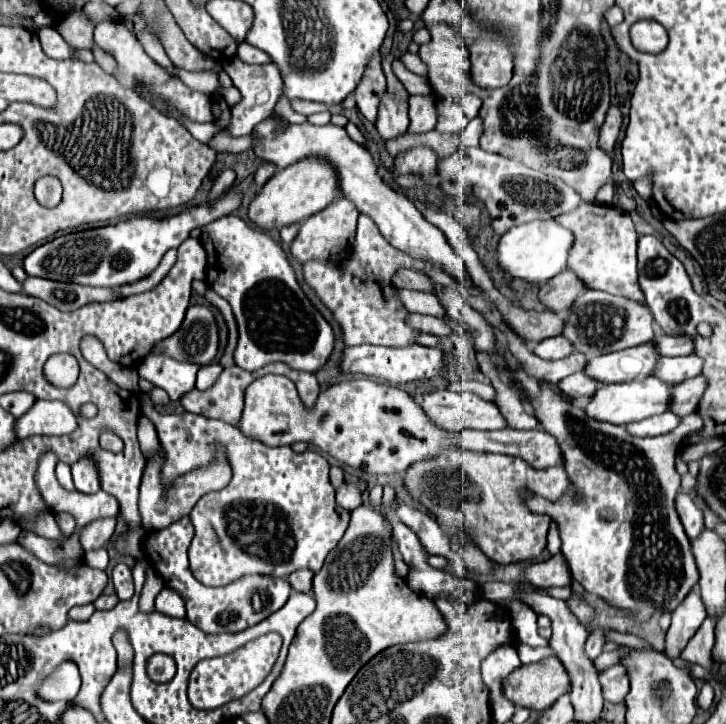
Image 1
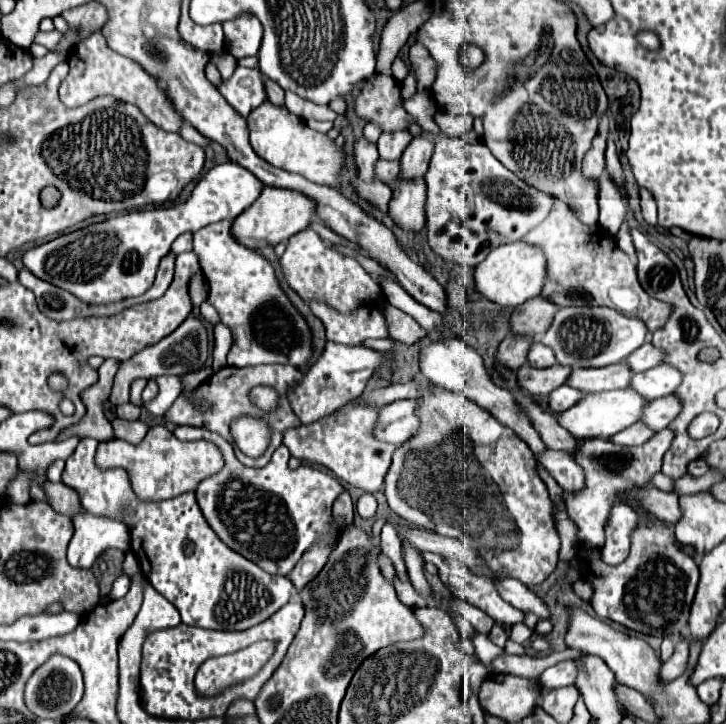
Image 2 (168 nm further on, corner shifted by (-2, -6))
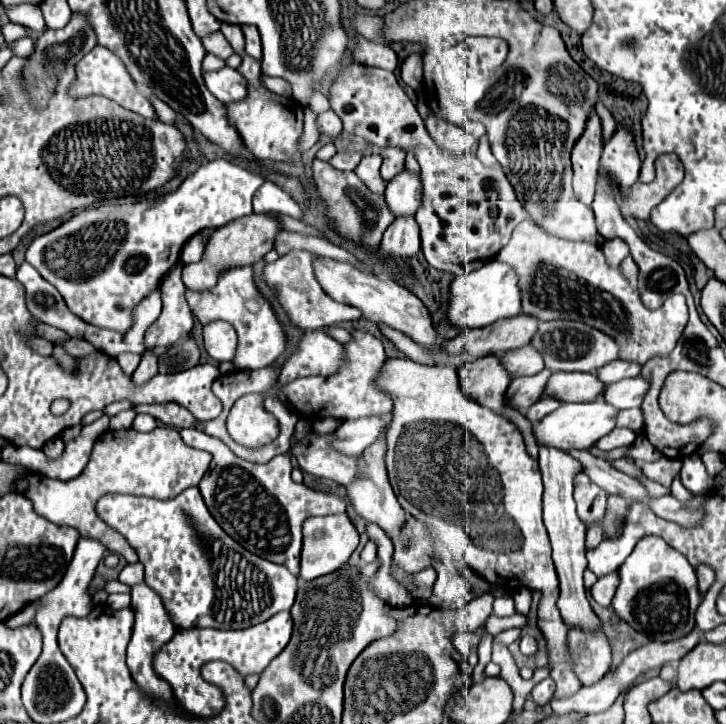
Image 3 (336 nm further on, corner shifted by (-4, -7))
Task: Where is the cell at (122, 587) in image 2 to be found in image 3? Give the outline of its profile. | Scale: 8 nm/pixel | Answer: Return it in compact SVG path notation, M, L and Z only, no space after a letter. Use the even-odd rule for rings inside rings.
M109 594L107 604L109 604L113 610L129 608L129 604L131 604L131 596L129 596L129 594Z

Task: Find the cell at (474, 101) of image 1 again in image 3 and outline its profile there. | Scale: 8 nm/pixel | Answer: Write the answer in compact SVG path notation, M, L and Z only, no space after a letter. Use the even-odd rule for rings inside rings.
M483 135L483 138L479 140L479 150L477 150L477 158L485 164L485 166L495 166L497 160L493 158L491 150L489 150L489 142L487 142L487 135Z

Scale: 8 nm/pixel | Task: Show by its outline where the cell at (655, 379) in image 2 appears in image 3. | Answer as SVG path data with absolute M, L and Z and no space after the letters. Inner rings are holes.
M641 376L627 378L627 380L621 380L621 382L609 384L603 390L601 398L603 398L603 402L611 404L617 410L639 408L641 406L641 398L645 396L647 388L649 388L649 382L645 378L641 378Z

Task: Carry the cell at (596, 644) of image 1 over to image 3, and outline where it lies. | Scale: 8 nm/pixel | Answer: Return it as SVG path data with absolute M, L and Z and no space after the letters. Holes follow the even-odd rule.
M545 678L541 680L533 690L531 690L531 700L537 704L537 706L545 706L551 702L553 698L553 680L551 678Z

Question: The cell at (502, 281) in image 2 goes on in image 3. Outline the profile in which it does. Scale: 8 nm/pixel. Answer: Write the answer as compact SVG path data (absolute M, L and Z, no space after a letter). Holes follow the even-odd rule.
M489 260L487 266L459 276L451 282L447 318L457 328L483 328L501 318L513 318L521 312L521 292L517 290L517 276L509 266Z

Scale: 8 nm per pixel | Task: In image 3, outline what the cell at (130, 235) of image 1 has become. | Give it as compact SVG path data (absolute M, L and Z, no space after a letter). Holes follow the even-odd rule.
M227 160L207 162L197 172L189 174L173 192L131 204L103 204L97 208L79 210L55 230L37 236L27 248L27 262L59 290L67 308L75 316L99 328L127 332L133 326L133 308L149 296L161 284L165 274L179 262L183 244L203 228L219 228L241 216L249 216L253 212L251 198L263 182L265 180L259 174L253 174Z

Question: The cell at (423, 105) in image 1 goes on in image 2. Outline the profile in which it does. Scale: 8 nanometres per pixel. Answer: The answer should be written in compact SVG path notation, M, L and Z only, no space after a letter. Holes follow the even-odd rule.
M423 133L413 137L413 141L407 145L407 149L403 151L401 157L401 177L407 179L415 179L415 177L423 177L427 167L429 167L429 159L433 155L433 141L429 141Z

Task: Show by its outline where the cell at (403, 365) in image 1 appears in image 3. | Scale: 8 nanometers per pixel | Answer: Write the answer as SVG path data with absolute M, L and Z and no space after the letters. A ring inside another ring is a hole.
M309 330L297 342L297 348L281 364L281 382L303 376L329 376L341 366L343 346L323 330Z

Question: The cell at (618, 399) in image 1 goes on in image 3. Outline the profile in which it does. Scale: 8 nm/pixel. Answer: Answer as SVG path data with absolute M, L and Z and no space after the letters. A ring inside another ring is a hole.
M595 400L595 402L583 402L583 404L561 404L553 414L545 416L539 420L539 424L533 426L533 436L539 446L547 448L557 448L557 450L585 450L592 448L595 442L609 434L613 430L613 416L617 410L613 406L605 406L605 402Z

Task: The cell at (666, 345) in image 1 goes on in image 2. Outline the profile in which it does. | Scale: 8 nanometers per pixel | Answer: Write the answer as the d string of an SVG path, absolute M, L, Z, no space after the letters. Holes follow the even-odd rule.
M645 343L635 353L631 353L631 357L627 357L625 363L631 365L631 369L635 373L641 373L645 369L651 369L651 367L661 365L665 361L665 357L667 357L667 351L665 349L659 349L653 343Z

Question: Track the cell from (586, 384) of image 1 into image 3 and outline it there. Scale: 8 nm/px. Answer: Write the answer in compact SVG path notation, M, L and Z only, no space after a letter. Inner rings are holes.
M543 396L543 398L539 398L539 400L527 410L527 420L529 420L531 424L535 424L535 422L539 422L541 418L545 418L547 414L551 414L553 410L557 410L557 406L561 406L561 402L557 402L555 398Z

